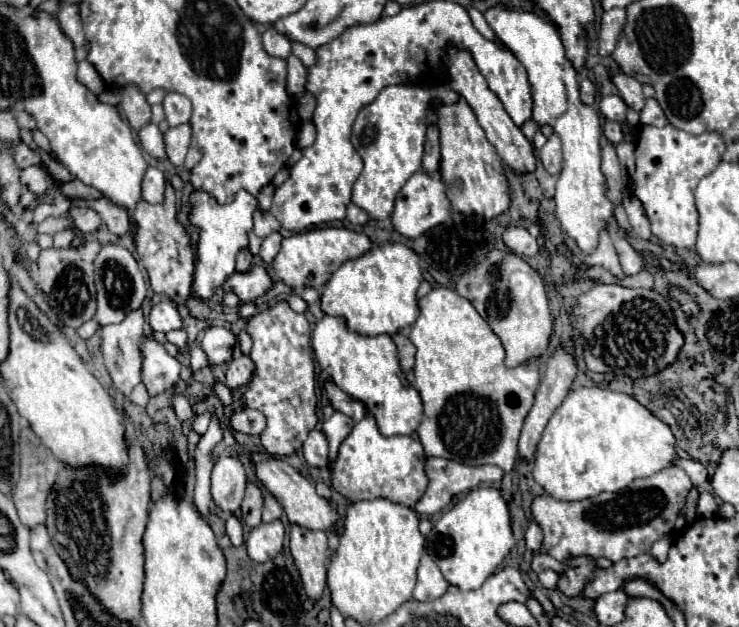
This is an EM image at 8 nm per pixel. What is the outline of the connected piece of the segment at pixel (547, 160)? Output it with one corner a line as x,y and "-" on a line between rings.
556,133
548,137
546,145
538,151
538,157
548,173
552,173
552,175
560,173
560,169
562,169
562,143
560,143
560,137
556,137

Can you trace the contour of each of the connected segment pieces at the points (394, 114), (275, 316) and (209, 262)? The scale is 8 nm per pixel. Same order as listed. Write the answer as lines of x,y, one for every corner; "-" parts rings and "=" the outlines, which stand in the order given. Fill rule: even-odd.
439,83
434,86
417,86
417,85
390,85
384,87
380,91
380,95
376,97
374,103
366,105
360,115
354,121
354,129
352,129
352,145
358,151
358,155
364,161
364,169
362,175
358,177
358,181
354,183
354,191
352,191
352,203
358,205
360,209
364,209
370,219
386,219
390,217
392,209
394,209
394,199
396,193
402,189
402,185
408,181
408,177
412,177
416,171
420,171
422,167
422,151
424,151
424,139
426,139
426,111
432,99
439,99
445,104
455,104
460,101
460,95
450,89
446,83
=
280,301
250,317
246,331
254,339
250,359
256,369
240,399
244,405
262,411
266,417
266,429
260,433
264,449
274,455
294,455
306,441
310,429
318,423
310,325
304,315
294,313
286,301
=
240,191
232,205
216,205
208,193
192,193
190,195
192,203
192,223
200,229
200,241
196,249
196,273
194,273
194,283
192,289
196,297
200,299
210,299
216,289
224,285
224,281
236,271
236,255
240,249
248,247
248,231
252,231
252,213
258,207
258,201
250,195

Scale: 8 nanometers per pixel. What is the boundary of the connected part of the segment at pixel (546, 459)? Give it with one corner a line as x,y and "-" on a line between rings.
580,387
568,393
550,417
536,449
534,479
560,501
582,501
602,491
620,491
632,479
650,477
672,465
676,439
666,423
626,393

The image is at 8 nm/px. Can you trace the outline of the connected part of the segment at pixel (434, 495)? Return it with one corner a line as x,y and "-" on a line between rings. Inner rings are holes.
428,457
426,475
430,479
430,485
424,497
416,503
416,511
420,515
438,513
452,501
454,495
466,493
482,481
484,483
502,481
504,471
496,465
470,467
470,465
462,465
458,461
450,461
442,457

